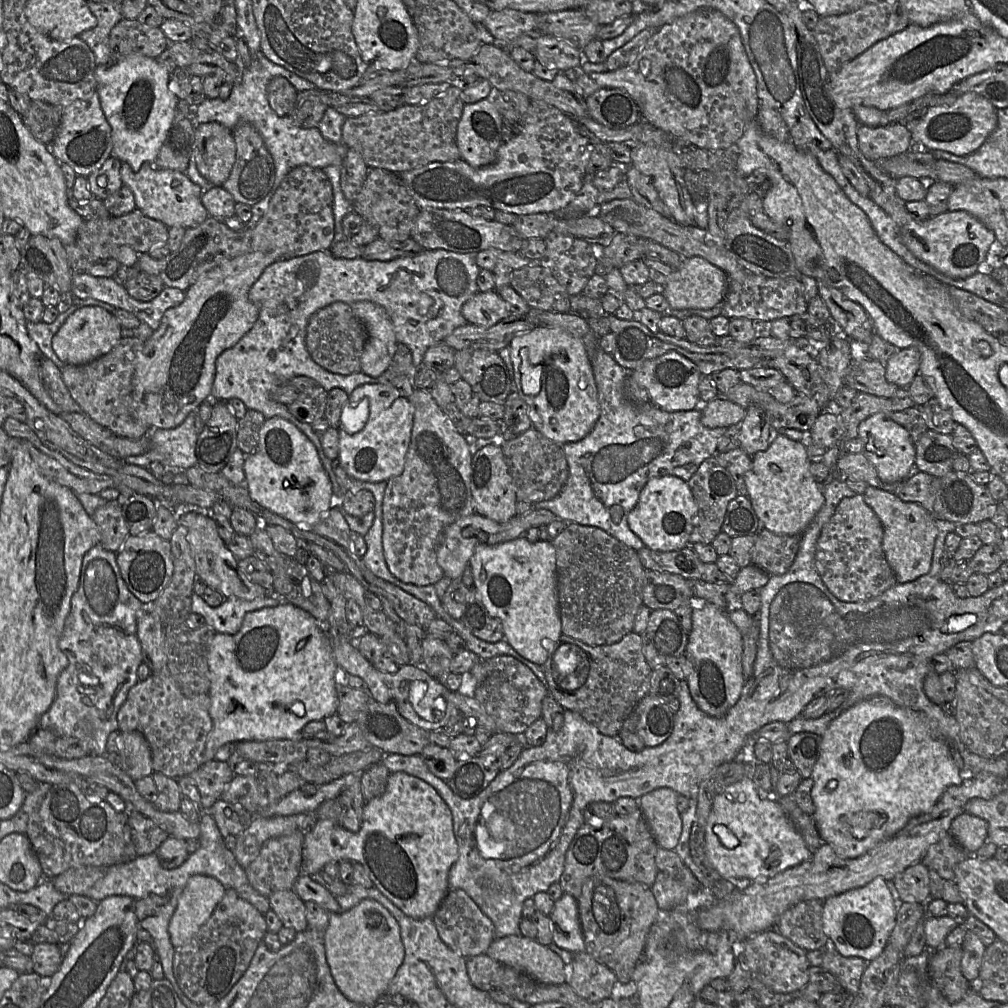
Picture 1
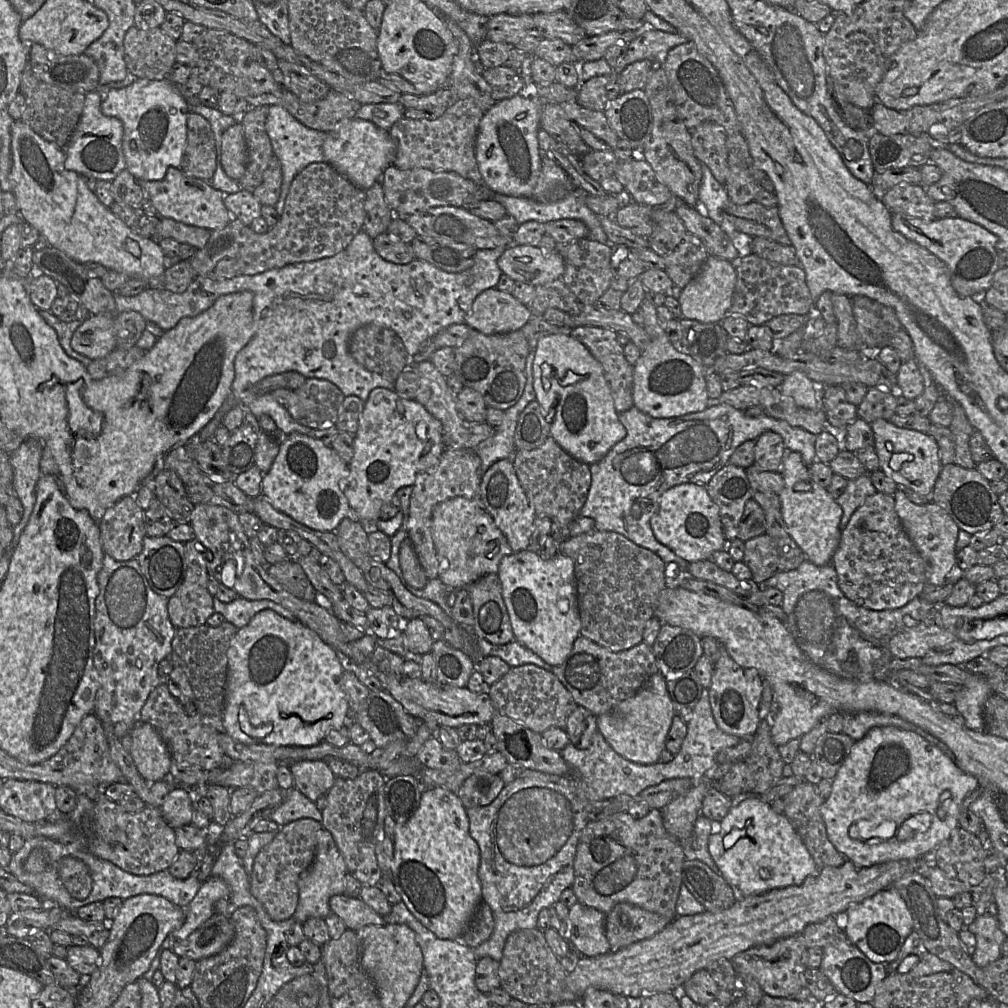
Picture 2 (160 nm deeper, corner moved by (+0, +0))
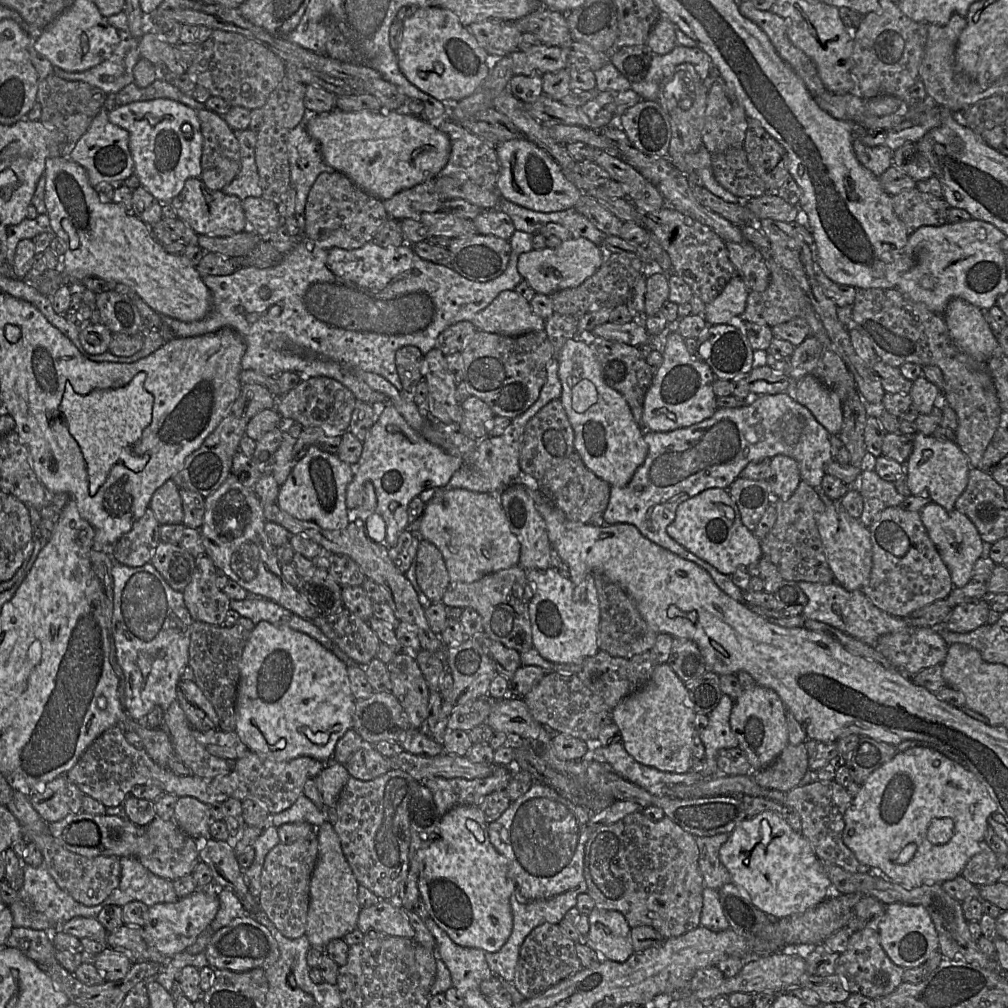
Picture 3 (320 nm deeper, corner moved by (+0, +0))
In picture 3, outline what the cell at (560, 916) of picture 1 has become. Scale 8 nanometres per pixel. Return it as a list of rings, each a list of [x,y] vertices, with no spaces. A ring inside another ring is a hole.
[[[595,908],[589,915],[589,932],[582,937],[584,944],[603,955],[610,961],[625,962],[635,953],[631,942],[631,927],[625,917],[616,910]]]

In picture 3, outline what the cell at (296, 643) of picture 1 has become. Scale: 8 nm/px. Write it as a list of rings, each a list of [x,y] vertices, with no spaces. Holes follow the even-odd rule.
[[[260,621],[255,627],[243,649],[240,659],[240,678],[236,696],[236,725],[234,732],[247,747],[262,757],[282,762],[298,757],[310,757],[323,762],[331,762],[338,740],[349,729],[353,729],[353,715],[355,711],[353,697],[348,677],[348,665],[341,661],[334,653],[325,648],[311,636],[287,626],[273,625],[267,621]]]

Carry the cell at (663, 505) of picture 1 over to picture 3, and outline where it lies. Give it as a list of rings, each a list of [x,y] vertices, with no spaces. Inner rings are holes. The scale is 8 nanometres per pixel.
[[[711,488],[683,501],[667,534],[717,571],[732,575],[738,568],[756,566],[763,556],[761,540],[741,521],[739,510],[726,489]]]

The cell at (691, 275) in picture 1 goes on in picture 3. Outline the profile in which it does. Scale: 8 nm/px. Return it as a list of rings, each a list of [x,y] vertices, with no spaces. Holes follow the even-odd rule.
[[[737,274],[710,303],[706,304],[703,314],[708,325],[738,322],[747,303],[749,288]]]

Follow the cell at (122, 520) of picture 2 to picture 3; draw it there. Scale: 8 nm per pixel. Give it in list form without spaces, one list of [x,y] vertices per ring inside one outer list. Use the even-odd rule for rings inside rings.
[[[150,508],[136,520],[131,529],[121,536],[111,548],[106,548],[115,562],[130,567],[150,563],[156,547],[161,542],[160,523]]]

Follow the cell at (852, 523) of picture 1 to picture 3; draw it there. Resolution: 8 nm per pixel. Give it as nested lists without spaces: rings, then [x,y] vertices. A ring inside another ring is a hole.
[[[901,506],[881,511],[868,527],[873,552],[873,566],[867,584],[860,590],[880,610],[904,617],[937,600],[947,599],[954,585],[950,572],[930,539],[919,512],[904,510]]]

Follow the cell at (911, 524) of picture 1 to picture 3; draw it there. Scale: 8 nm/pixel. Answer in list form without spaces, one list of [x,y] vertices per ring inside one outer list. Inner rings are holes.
[[[929,503],[920,512],[927,533],[946,564],[954,587],[963,587],[972,580],[975,562],[983,555],[984,541],[973,522],[957,509],[945,510],[936,503]]]

